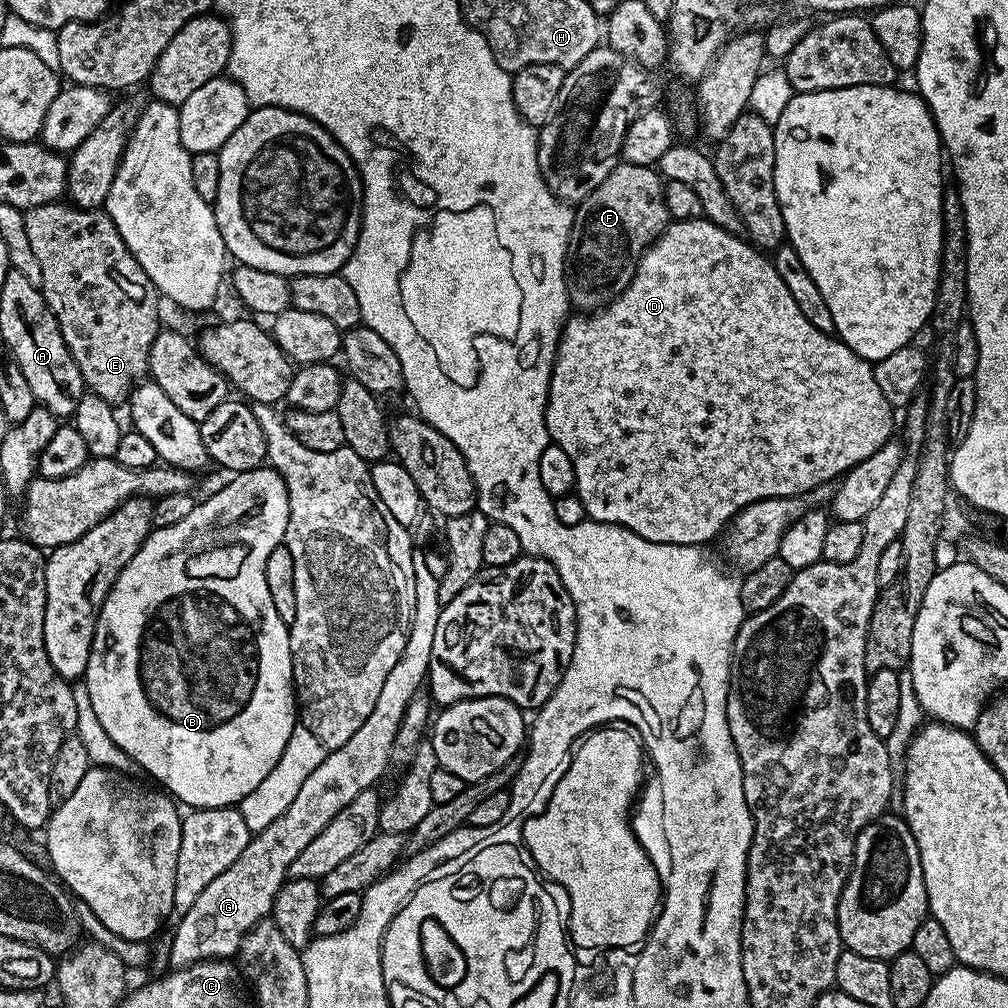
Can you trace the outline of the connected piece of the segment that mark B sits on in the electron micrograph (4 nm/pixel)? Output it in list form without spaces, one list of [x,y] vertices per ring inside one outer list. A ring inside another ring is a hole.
[[[261,466],[249,472],[237,472],[225,488],[217,490],[213,496],[201,499],[182,522],[174,526],[153,528],[142,542],[138,554],[126,562],[118,574],[110,594],[105,598],[100,613],[96,615],[96,629],[90,646],[88,665],[82,677],[82,685],[88,691],[88,704],[100,723],[100,728],[133,760],[141,764],[157,785],[163,786],[181,805],[189,804],[189,809],[231,808],[239,805],[246,794],[258,790],[262,778],[278,766],[290,734],[298,726],[296,690],[292,686],[292,655],[290,654],[289,625],[278,618],[270,590],[266,587],[266,558],[270,550],[283,544],[286,526],[290,518],[290,498],[286,482],[271,466]]]

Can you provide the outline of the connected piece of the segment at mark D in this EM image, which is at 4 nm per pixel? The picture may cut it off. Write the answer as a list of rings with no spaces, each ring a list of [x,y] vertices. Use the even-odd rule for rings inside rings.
[[[701,218],[697,220],[673,219],[665,227],[664,233],[644,252],[644,257],[638,262],[630,286],[626,286],[626,290],[618,299],[611,300],[606,307],[591,314],[572,314],[564,321],[564,328],[560,332],[560,345],[556,348],[556,361],[552,367],[552,377],[548,387],[548,405],[544,411],[544,421],[548,427],[551,443],[566,450],[566,454],[570,454],[570,462],[574,462],[574,474],[576,475],[574,492],[579,496],[584,507],[585,517],[589,521],[598,524],[617,524],[626,530],[634,530],[634,534],[638,534],[650,542],[659,544],[704,546],[707,545],[707,540],[714,539],[716,535],[717,539],[731,524],[732,518],[754,502],[779,496],[800,496],[803,492],[809,492],[818,486],[833,483],[837,478],[843,477],[851,468],[858,466],[858,462],[870,458],[870,454],[874,454],[874,450],[878,450],[887,440],[893,439],[892,415],[894,415],[892,405],[886,402],[886,397],[882,395],[882,389],[878,386],[878,382],[874,382],[872,364],[863,360],[858,354],[854,354],[854,350],[850,350],[850,346],[843,344],[835,335],[818,330],[818,326],[812,325],[807,320],[806,314],[802,314],[802,310],[798,310],[798,302],[794,302],[790,290],[786,290],[786,282],[782,282],[782,278],[778,278],[778,270],[772,264],[771,259],[761,249],[749,243],[743,235],[727,232],[722,226]]]

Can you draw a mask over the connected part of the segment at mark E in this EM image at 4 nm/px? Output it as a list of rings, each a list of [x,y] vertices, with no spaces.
[[[57,202],[27,209],[24,221],[30,246],[38,257],[38,266],[42,266],[39,289],[62,330],[62,338],[74,362],[80,367],[85,389],[107,404],[123,405],[133,388],[148,376],[150,346],[154,346],[154,338],[162,331],[161,301],[156,288],[142,266],[138,266],[134,254],[130,254],[126,242],[122,242],[122,234],[118,234],[107,212]]]

